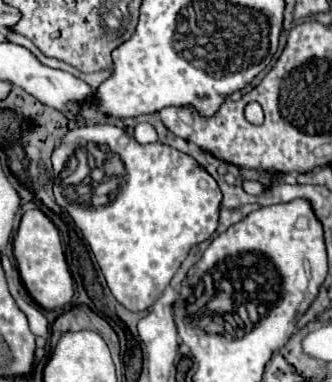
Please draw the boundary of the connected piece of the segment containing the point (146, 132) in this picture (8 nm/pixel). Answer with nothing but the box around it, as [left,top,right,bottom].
[133,122,157,144]

